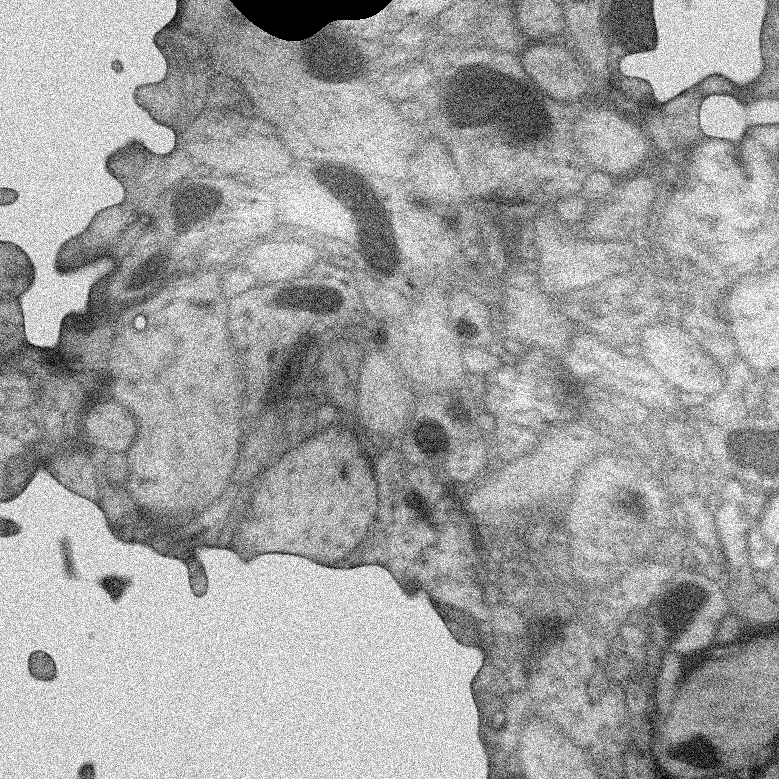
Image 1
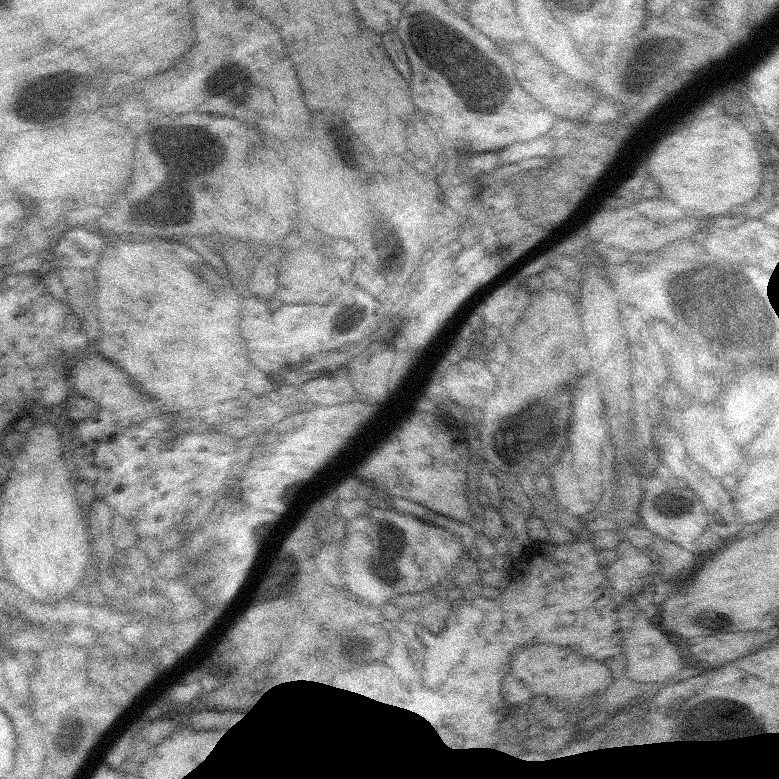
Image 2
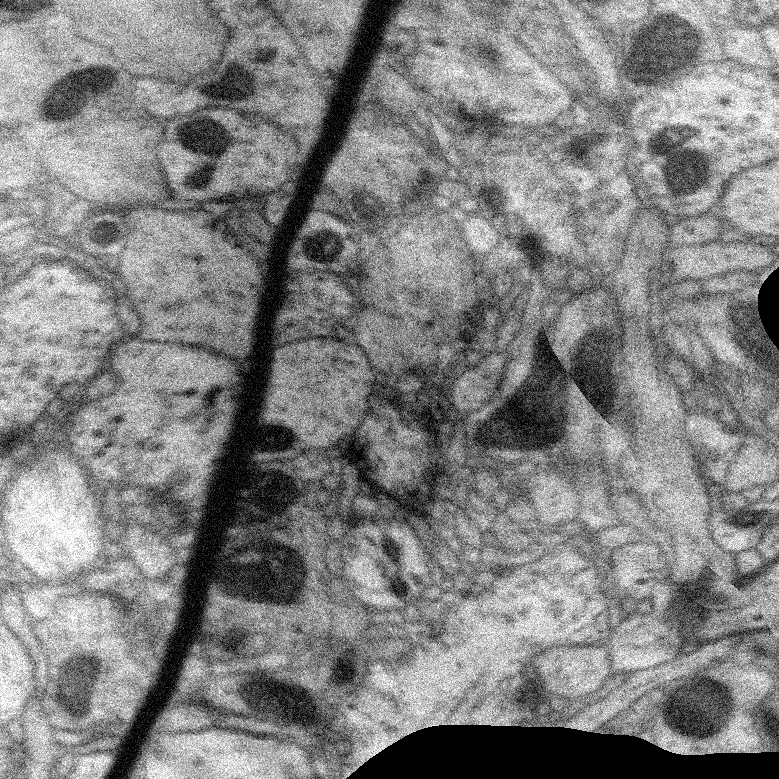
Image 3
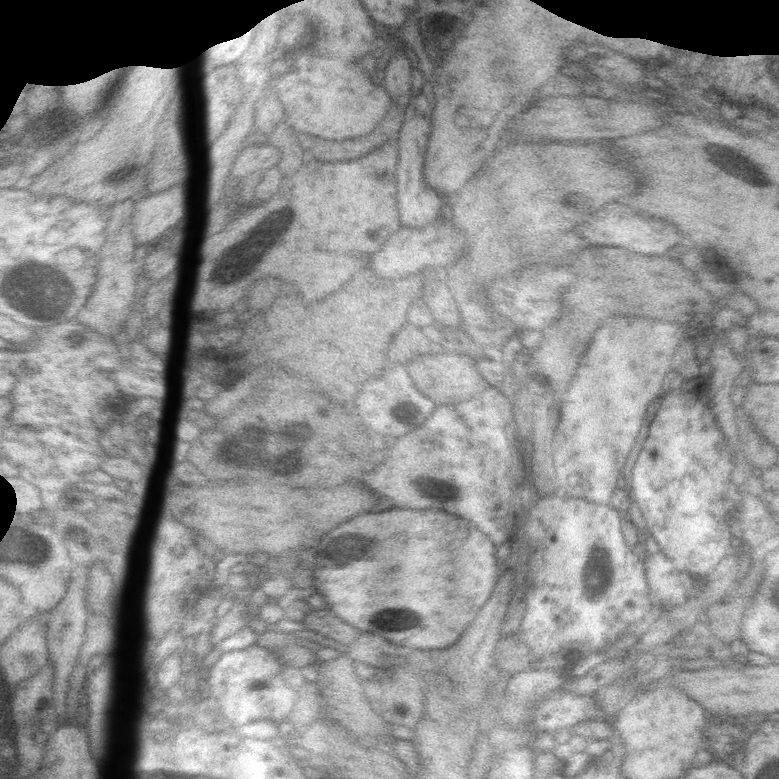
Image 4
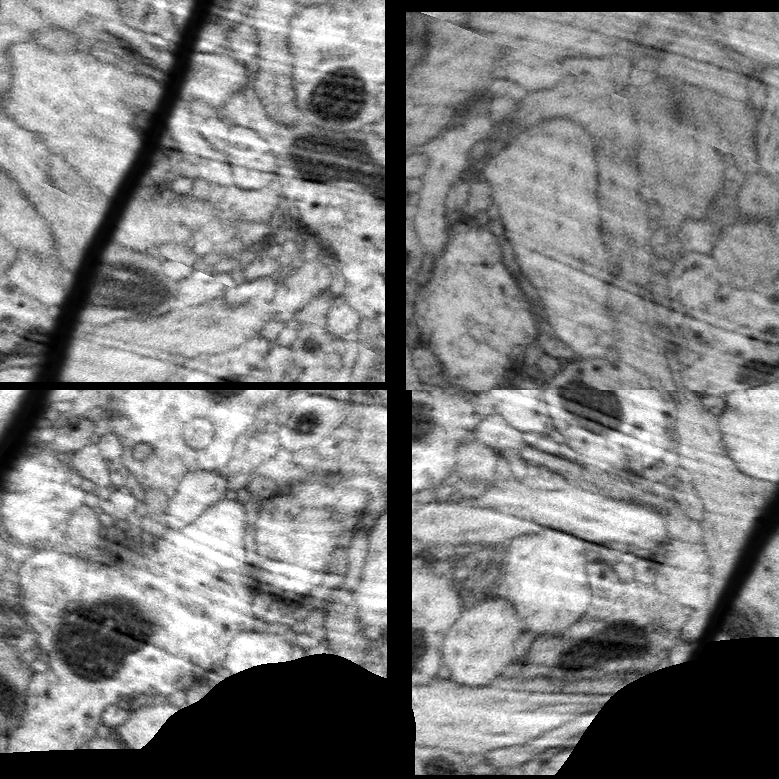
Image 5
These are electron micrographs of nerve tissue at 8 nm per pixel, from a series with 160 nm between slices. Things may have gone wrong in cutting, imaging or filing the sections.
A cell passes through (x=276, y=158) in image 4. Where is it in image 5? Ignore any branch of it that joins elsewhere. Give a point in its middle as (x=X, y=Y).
(x=157, y=29)

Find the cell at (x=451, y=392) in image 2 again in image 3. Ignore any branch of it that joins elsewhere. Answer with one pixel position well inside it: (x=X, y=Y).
(x=469, y=388)

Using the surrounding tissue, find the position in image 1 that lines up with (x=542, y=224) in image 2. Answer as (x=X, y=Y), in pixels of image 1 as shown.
(x=563, y=308)

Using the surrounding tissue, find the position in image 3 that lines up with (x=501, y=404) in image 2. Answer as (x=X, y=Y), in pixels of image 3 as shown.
(x=485, y=403)

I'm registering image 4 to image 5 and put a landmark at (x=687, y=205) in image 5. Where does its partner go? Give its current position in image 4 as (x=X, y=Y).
(x=484, y=350)

